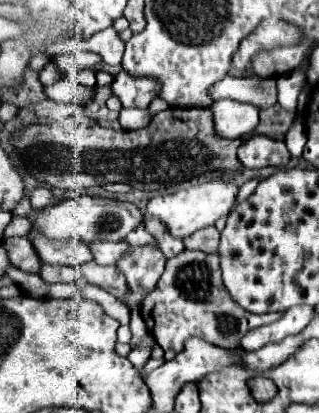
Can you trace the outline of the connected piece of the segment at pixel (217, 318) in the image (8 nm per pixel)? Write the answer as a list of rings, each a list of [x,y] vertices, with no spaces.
[[[182,250],[178,256],[166,262],[166,270],[160,276],[152,292],[142,298],[140,314],[148,332],[162,346],[164,358],[172,360],[192,336],[214,342],[222,348],[236,348],[240,338],[258,326],[276,322],[280,314],[250,314],[242,310],[222,286],[218,254],[206,254],[196,250]]]

